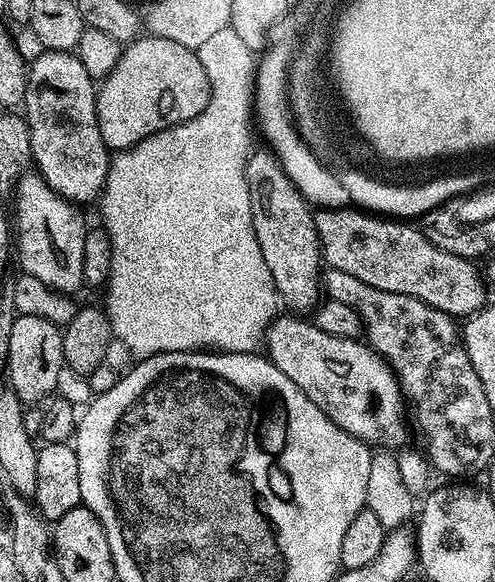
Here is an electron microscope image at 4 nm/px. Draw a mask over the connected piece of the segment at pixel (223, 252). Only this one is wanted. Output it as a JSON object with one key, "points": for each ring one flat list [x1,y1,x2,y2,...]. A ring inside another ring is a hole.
{"points":[[228,27,216,31,210,39,205,39,197,50,201,59,201,67,211,80,211,102,201,115,188,121,182,121,169,129,146,137,131,149,116,152,111,158,111,166,107,172,107,182,97,202,97,208,103,212,102,228,106,229,111,240,111,270,107,276,105,292,107,305,105,312,116,342,120,341,135,359,154,357,156,353,189,353,192,351,218,351,221,353,255,353,264,348,267,329,275,320,281,309,281,298,275,290,273,275,265,264,265,255,261,255,261,243,257,243,257,235,253,227,253,211,249,199,249,183,247,182,247,158,252,152,251,129,253,133,253,78,257,68,256,54,245,45,237,31]]}

